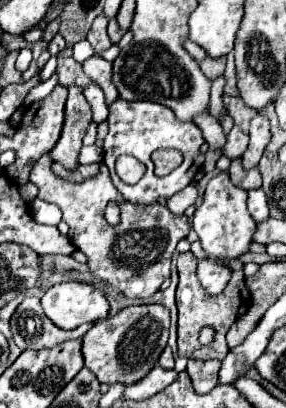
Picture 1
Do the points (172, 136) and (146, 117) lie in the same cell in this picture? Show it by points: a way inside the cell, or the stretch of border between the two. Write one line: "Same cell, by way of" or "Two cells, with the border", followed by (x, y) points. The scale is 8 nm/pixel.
Same cell, by way of (160, 126)

